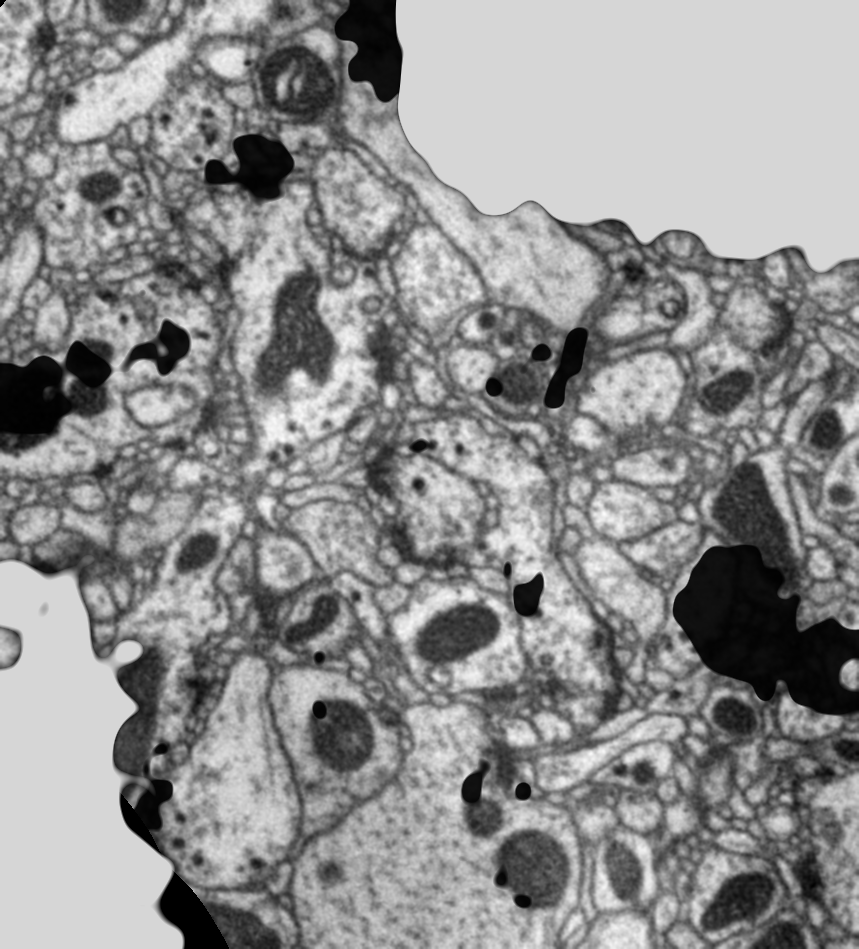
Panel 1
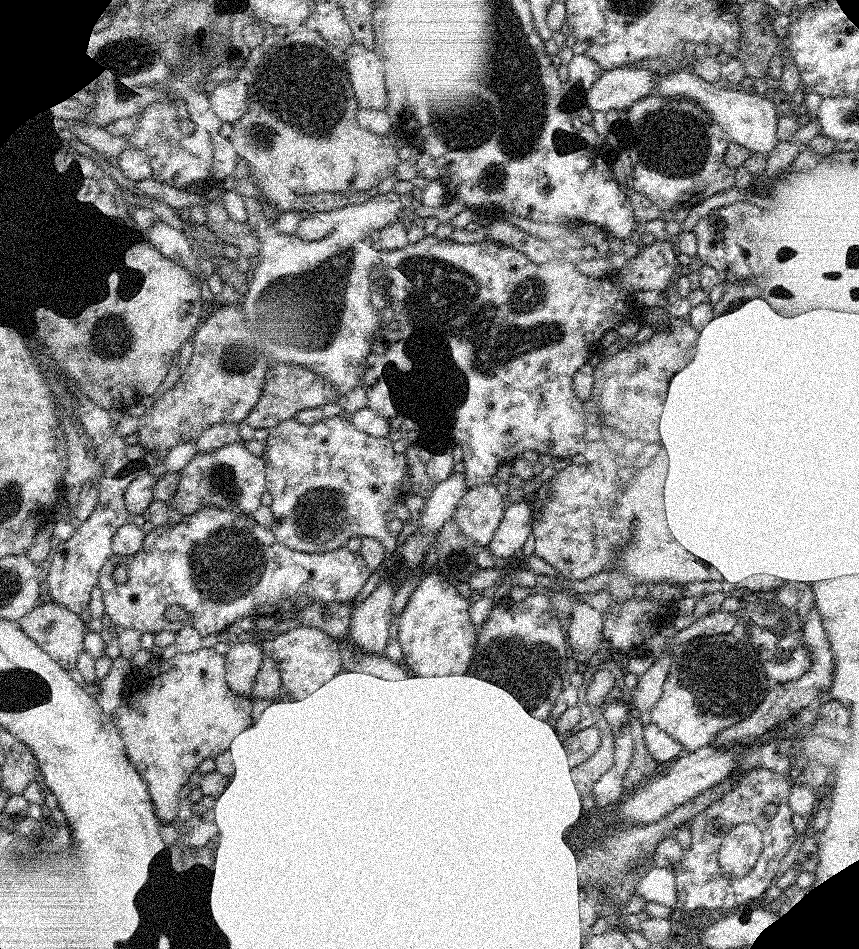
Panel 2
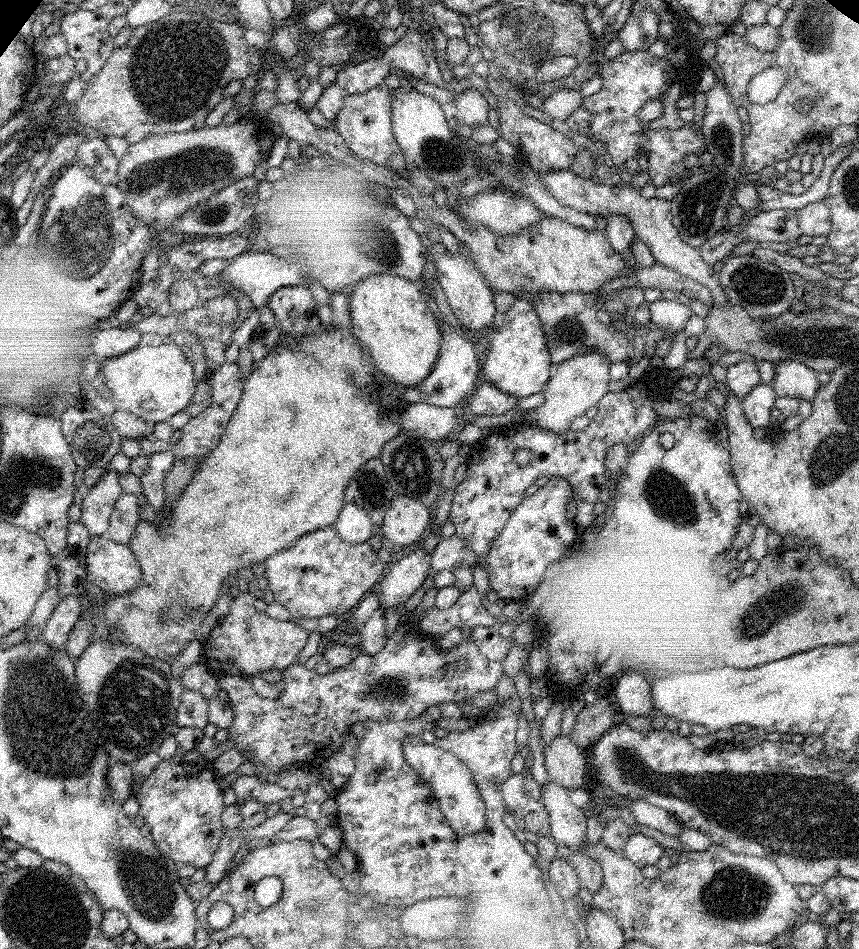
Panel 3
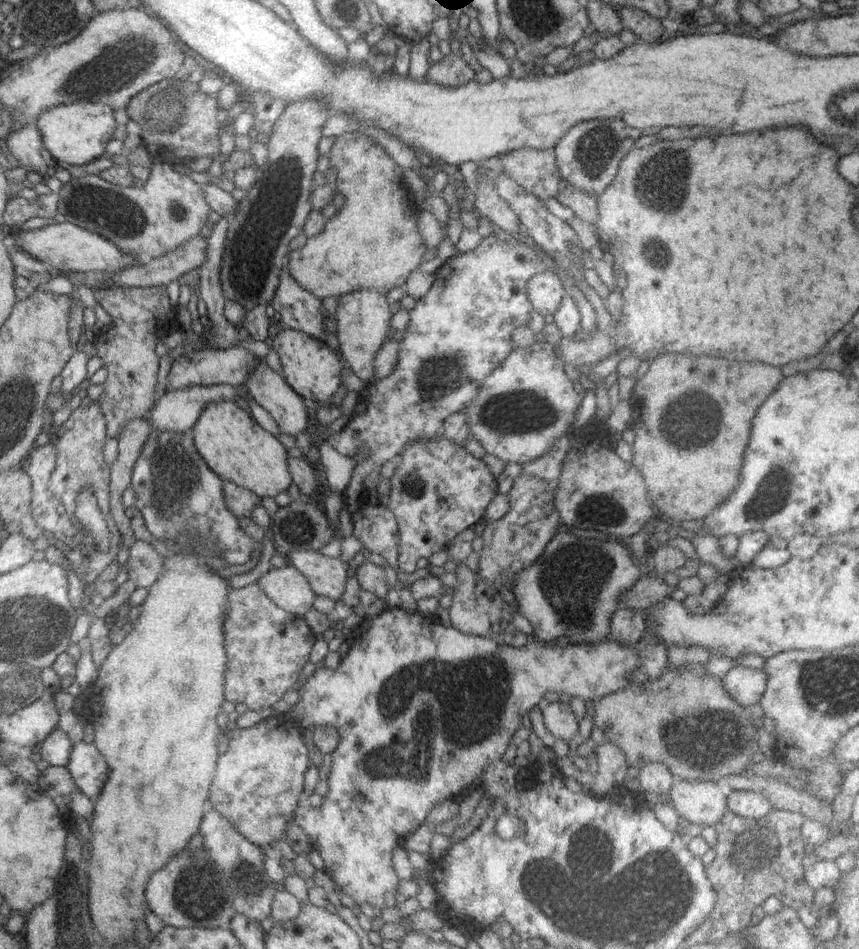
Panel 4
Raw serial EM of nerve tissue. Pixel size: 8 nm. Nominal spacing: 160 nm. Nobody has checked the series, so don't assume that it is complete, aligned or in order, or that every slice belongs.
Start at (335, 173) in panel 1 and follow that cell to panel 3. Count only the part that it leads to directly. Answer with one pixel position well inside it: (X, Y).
(250, 643)

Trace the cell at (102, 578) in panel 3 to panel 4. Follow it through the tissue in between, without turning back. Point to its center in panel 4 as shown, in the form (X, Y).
(89, 769)

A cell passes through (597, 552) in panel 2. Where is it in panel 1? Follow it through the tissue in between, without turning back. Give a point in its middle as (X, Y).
(435, 280)

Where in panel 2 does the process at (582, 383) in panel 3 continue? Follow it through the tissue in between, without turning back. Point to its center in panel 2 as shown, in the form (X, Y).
(242, 660)

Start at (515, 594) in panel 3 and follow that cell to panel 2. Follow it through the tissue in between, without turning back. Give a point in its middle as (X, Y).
(331, 482)

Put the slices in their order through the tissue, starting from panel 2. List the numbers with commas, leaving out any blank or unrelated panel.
2, 4, 1, 3

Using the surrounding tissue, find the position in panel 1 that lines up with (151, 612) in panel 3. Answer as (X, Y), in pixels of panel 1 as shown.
(386, 116)

